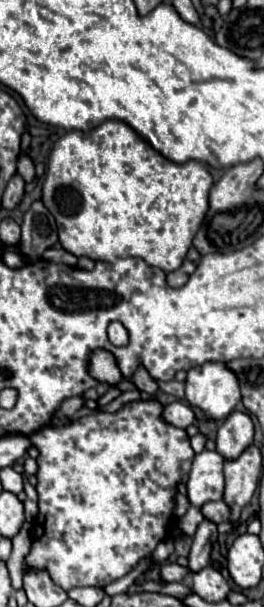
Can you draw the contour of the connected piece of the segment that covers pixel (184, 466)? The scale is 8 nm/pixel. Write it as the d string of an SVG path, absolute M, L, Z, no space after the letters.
M139 400L139 402L131 402L121 406L117 412L95 412L91 416L73 420L69 426L45 426L41 430L37 430L35 434L29 436L29 440L37 446L39 450L39 472L37 472L37 494L39 494L39 514L33 522L33 542L31 542L31 550L25 558L25 566L31 568L39 568L39 570L47 570L53 578L53 582L57 582L63 590L69 590L73 586L93 586L93 588L105 588L107 584L123 578L129 570L133 570L141 558L151 556L151 552L155 550L155 546L169 534L169 526L173 526L175 522L175 514L173 514L173 498L177 494L177 484L187 482L187 474L191 470L191 462L195 452L191 450L189 444L189 436L185 430L175 428L167 422L161 420L161 410L163 406L157 400Z

